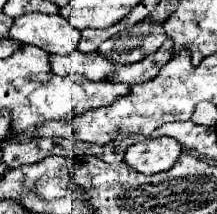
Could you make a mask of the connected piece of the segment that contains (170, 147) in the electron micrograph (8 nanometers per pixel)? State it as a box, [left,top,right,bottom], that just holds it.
[124,136,182,174]

